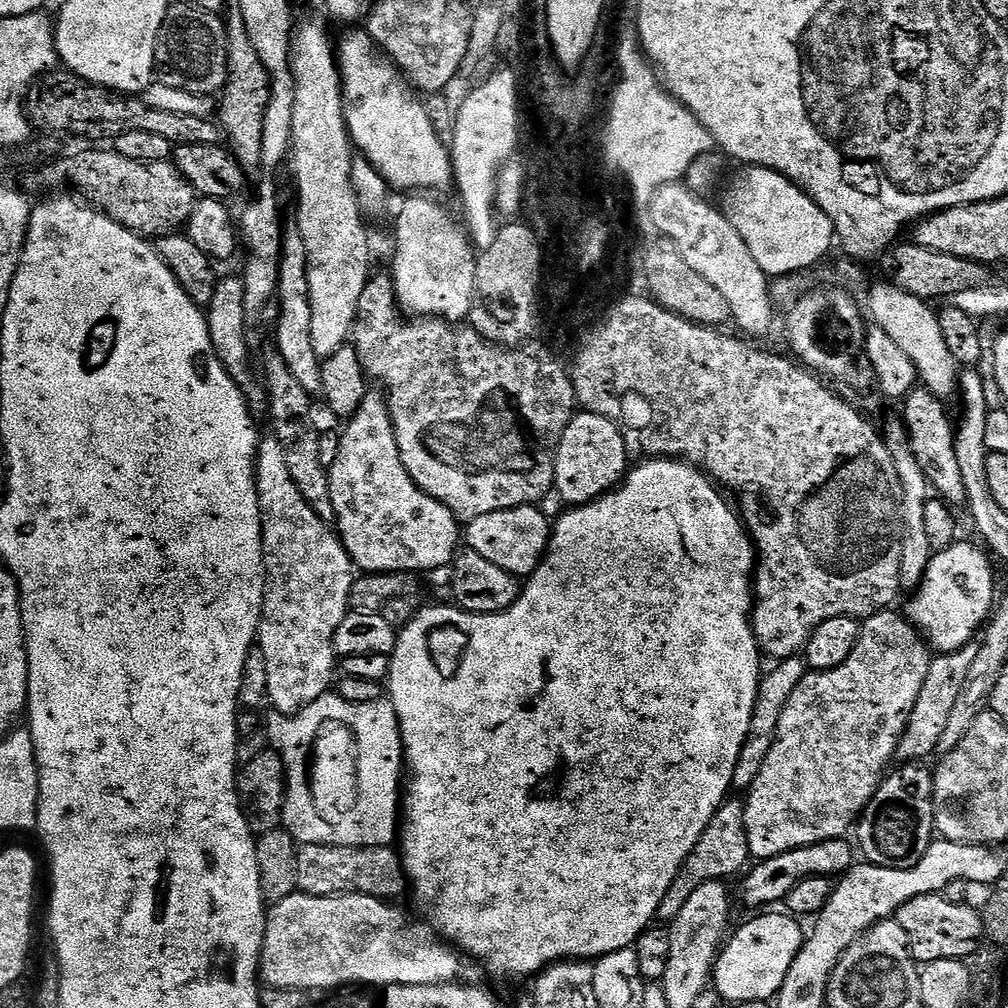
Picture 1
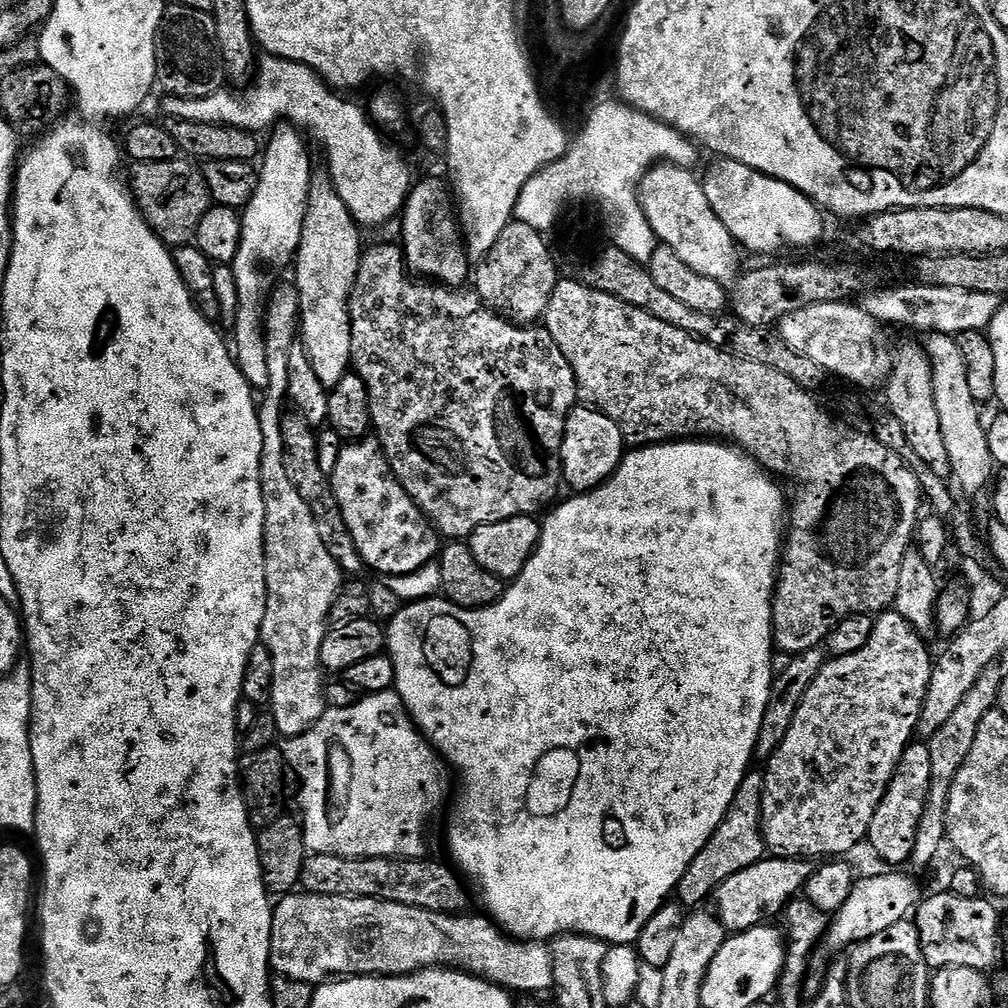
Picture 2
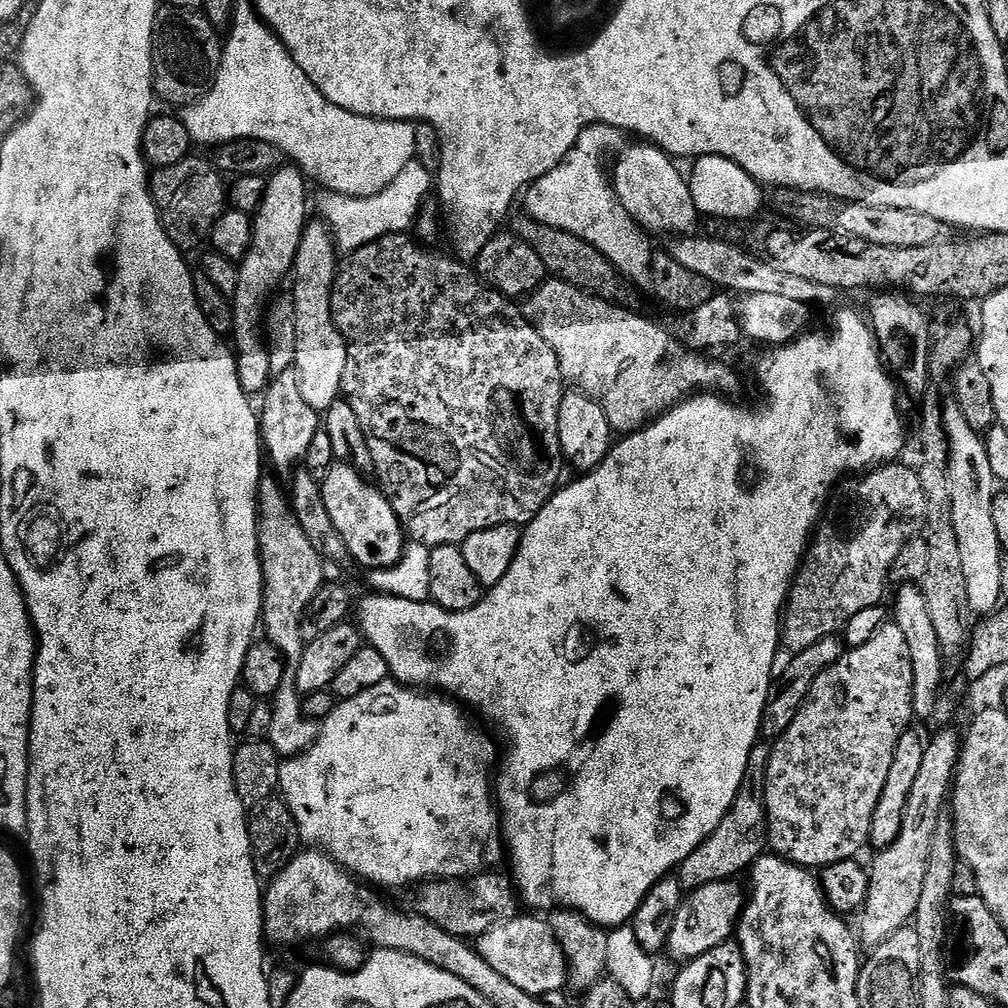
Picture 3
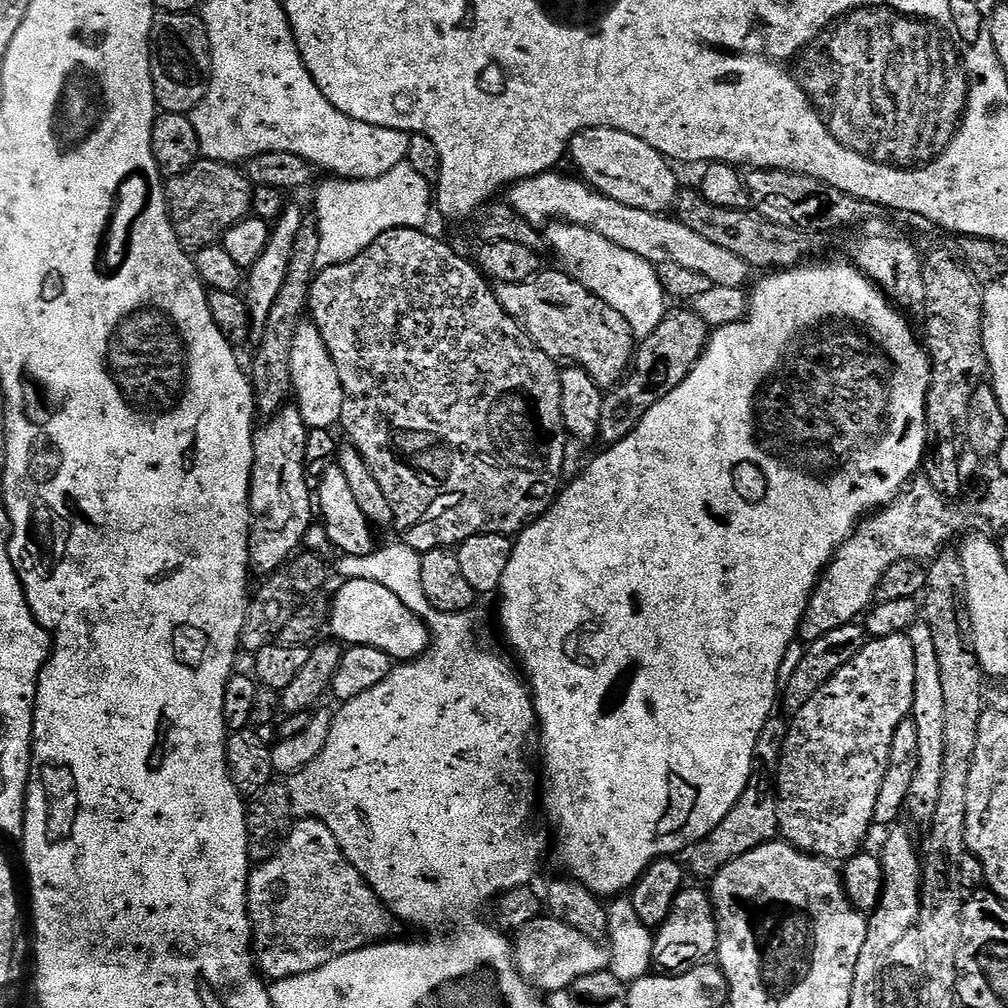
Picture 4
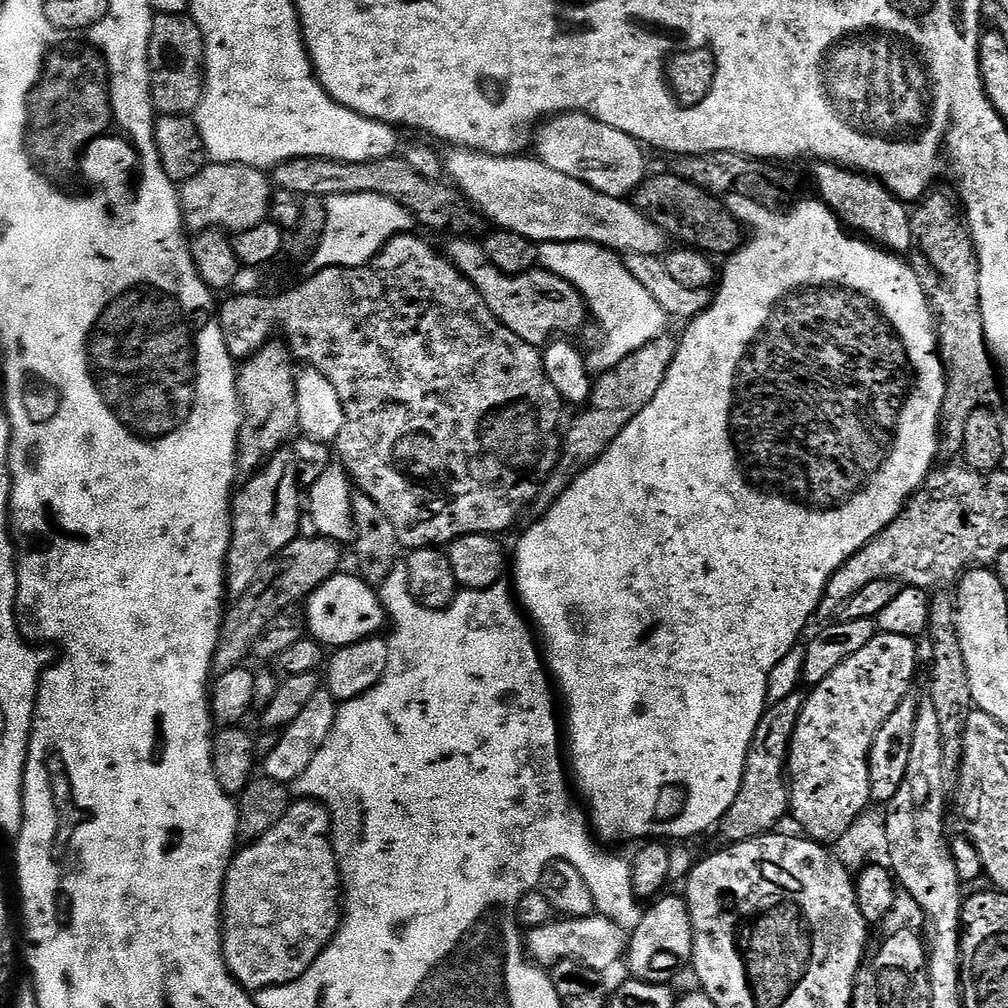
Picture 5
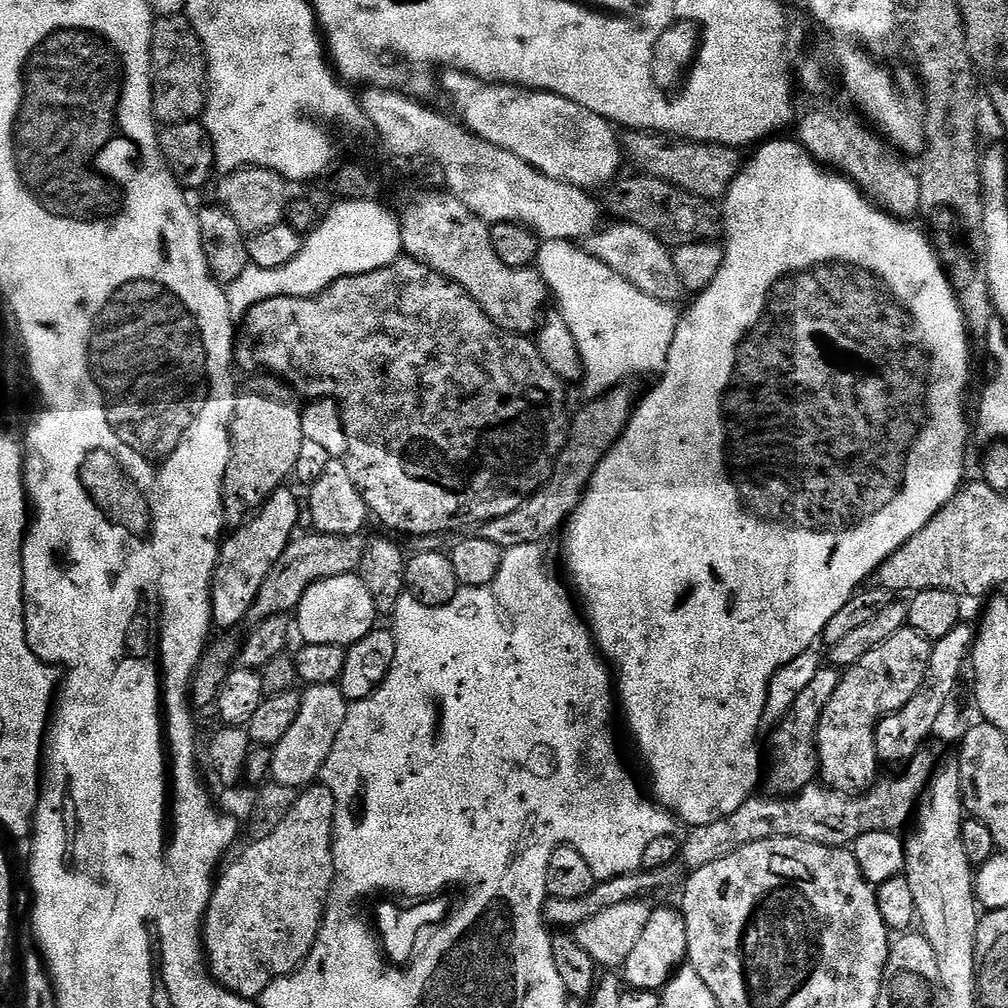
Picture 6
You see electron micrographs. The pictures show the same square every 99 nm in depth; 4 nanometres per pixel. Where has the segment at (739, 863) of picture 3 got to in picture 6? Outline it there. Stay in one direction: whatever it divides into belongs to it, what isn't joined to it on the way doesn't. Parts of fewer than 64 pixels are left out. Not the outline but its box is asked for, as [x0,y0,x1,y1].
[767,666,841,798]

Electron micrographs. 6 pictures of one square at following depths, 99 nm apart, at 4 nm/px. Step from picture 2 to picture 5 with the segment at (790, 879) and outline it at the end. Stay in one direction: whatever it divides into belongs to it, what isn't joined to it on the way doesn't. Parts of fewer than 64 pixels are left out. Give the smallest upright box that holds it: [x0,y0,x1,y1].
[626,895,696,985]

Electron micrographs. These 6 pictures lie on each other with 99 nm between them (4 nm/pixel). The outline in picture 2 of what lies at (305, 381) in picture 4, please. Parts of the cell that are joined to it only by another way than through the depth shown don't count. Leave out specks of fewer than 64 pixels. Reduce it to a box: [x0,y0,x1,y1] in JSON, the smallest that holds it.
[294,182,362,389]

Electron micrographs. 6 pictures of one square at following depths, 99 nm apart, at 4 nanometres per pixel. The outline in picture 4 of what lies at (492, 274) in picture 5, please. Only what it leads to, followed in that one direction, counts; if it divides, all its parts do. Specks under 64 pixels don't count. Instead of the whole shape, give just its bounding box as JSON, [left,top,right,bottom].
[495,270,637,390]

